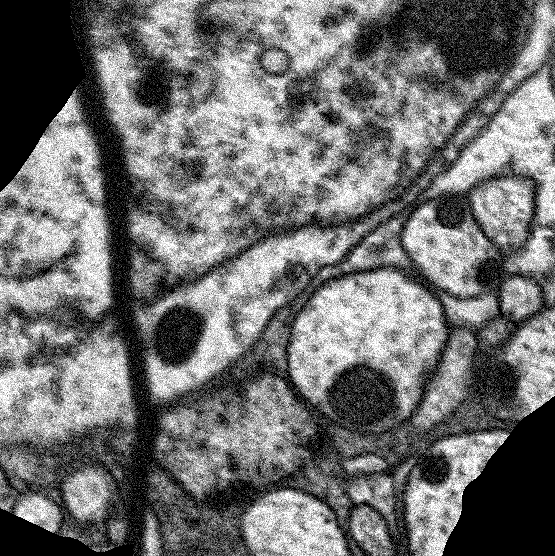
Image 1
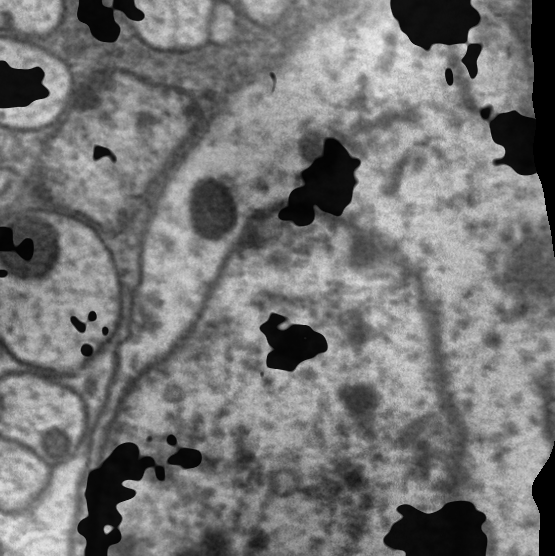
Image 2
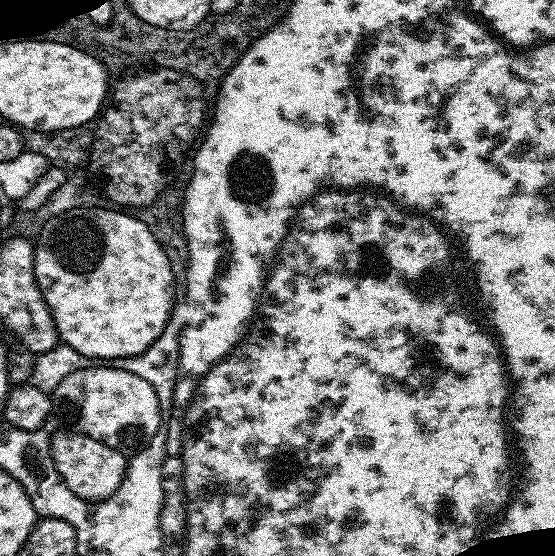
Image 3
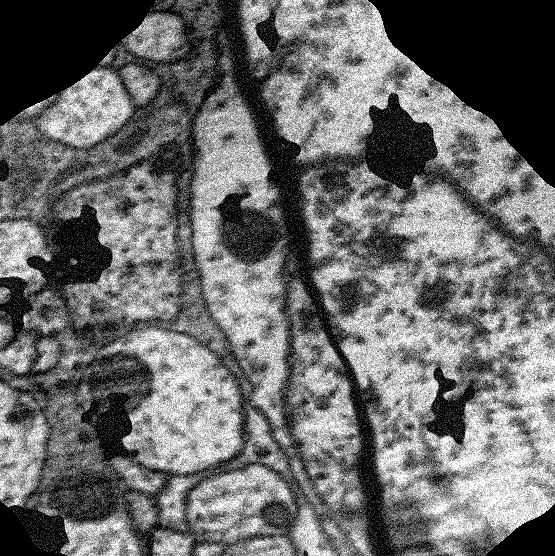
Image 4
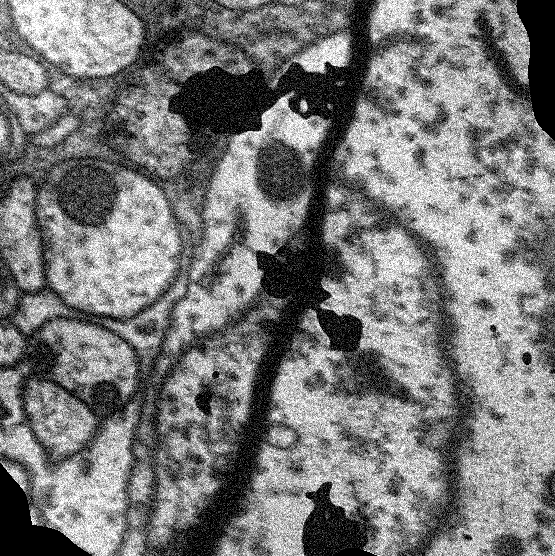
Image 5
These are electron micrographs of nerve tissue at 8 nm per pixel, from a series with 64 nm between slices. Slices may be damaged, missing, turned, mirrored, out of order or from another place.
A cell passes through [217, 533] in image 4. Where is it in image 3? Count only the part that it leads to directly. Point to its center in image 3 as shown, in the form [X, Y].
[119, 408]

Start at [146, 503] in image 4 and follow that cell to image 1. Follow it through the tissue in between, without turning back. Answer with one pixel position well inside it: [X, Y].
[492, 334]

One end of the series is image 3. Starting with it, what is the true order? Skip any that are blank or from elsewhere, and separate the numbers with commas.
3, 5, 1, 2, 4

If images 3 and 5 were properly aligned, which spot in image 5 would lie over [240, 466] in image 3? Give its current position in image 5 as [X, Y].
[215, 449]

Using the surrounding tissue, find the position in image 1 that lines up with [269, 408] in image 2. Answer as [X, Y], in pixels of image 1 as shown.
[244, 132]

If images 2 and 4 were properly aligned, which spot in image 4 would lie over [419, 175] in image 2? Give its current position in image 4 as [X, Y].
[339, 87]

